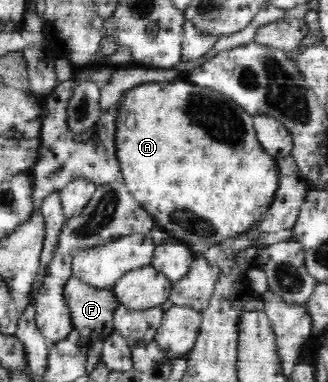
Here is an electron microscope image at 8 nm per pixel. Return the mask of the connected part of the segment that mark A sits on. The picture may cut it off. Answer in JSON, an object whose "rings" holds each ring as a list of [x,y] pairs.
{"rings":[[[182,77],[171,82],[147,83],[138,85],[126,92],[120,118],[117,122],[116,144],[121,173],[123,174],[122,180],[127,184],[132,197],[142,204],[144,210],[154,216],[159,228],[168,232],[174,240],[184,244],[202,246],[206,250],[211,246],[218,248],[222,244],[238,240],[240,236],[257,228],[264,216],[270,212],[270,206],[274,204],[274,200],[278,196],[279,178],[282,175],[277,158],[272,157],[260,144],[253,123],[253,115],[232,99],[212,89],[194,86]]]}

